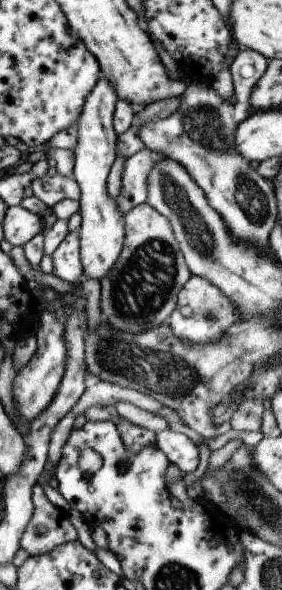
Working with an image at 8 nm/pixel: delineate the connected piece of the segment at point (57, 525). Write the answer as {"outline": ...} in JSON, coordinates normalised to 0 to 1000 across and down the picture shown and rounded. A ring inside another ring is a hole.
{"outline":[[[135,819],[117,822],[110,847],[117,864],[106,871],[103,885],[74,903],[64,922],[67,931],[89,932],[99,942],[113,944],[152,939],[238,917],[262,917],[270,914],[266,895],[238,883],[227,875],[230,869],[174,853]]]}

